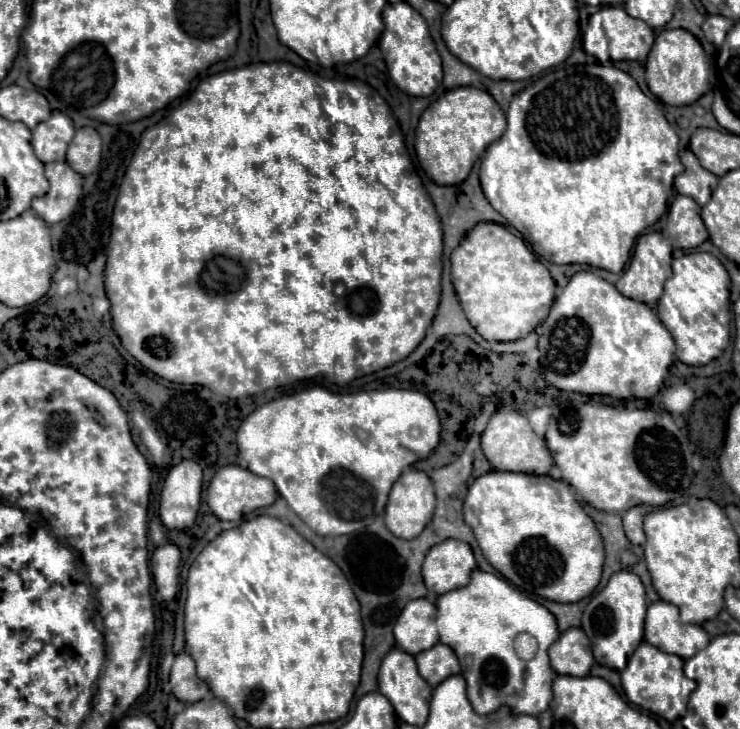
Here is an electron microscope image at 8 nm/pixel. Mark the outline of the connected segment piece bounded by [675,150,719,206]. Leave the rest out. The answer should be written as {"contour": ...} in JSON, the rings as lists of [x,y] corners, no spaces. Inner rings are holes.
{"contour":[[[691,150],[681,152],[681,162],[685,166],[685,172],[675,178],[675,190],[679,194],[691,196],[699,206],[705,206],[711,198],[711,192],[715,190],[719,178],[705,170],[697,156]]]}

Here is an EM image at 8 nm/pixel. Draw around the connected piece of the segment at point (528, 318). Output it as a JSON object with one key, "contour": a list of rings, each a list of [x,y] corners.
{"contour":[[[493,222],[477,224],[465,240],[451,254],[451,280],[457,292],[457,298],[463,306],[463,312],[471,326],[479,334],[493,334],[493,340],[503,338],[525,338],[533,332],[549,314],[553,298],[555,298],[555,282],[549,270],[541,264],[541,260],[527,248],[527,244],[511,234],[505,226]]]}

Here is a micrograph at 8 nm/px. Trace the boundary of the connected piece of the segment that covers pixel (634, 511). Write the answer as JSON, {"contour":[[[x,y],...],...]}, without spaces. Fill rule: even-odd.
{"contour":[[[633,506],[623,514],[623,526],[625,534],[631,544],[643,546],[645,542],[645,532],[643,532],[643,516],[645,516],[645,506]]]}

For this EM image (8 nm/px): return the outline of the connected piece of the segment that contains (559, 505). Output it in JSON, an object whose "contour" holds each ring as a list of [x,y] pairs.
{"contour":[[[491,470],[469,486],[463,516],[485,560],[521,592],[567,604],[597,588],[605,560],[603,540],[567,482]]]}

